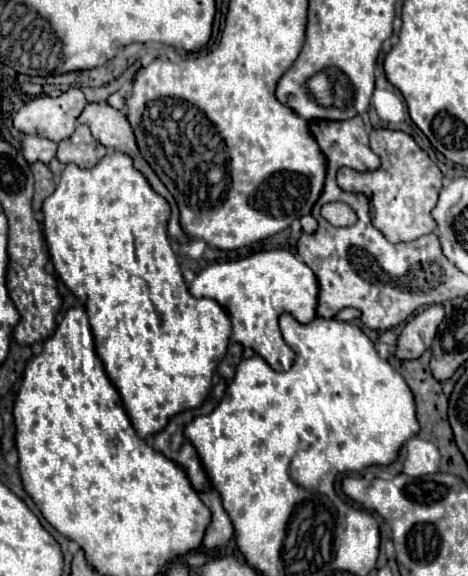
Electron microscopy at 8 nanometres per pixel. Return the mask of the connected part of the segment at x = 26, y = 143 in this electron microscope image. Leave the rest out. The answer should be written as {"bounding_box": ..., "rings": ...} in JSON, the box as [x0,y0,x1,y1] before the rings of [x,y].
{"bounding_box":[20,135,56,165],"rings":[[[22,135],[20,141],[20,153],[22,157],[26,157],[26,161],[32,165],[36,161],[48,165],[52,157],[56,157],[56,143],[50,139],[42,139],[42,137],[30,137],[30,135]]]}

